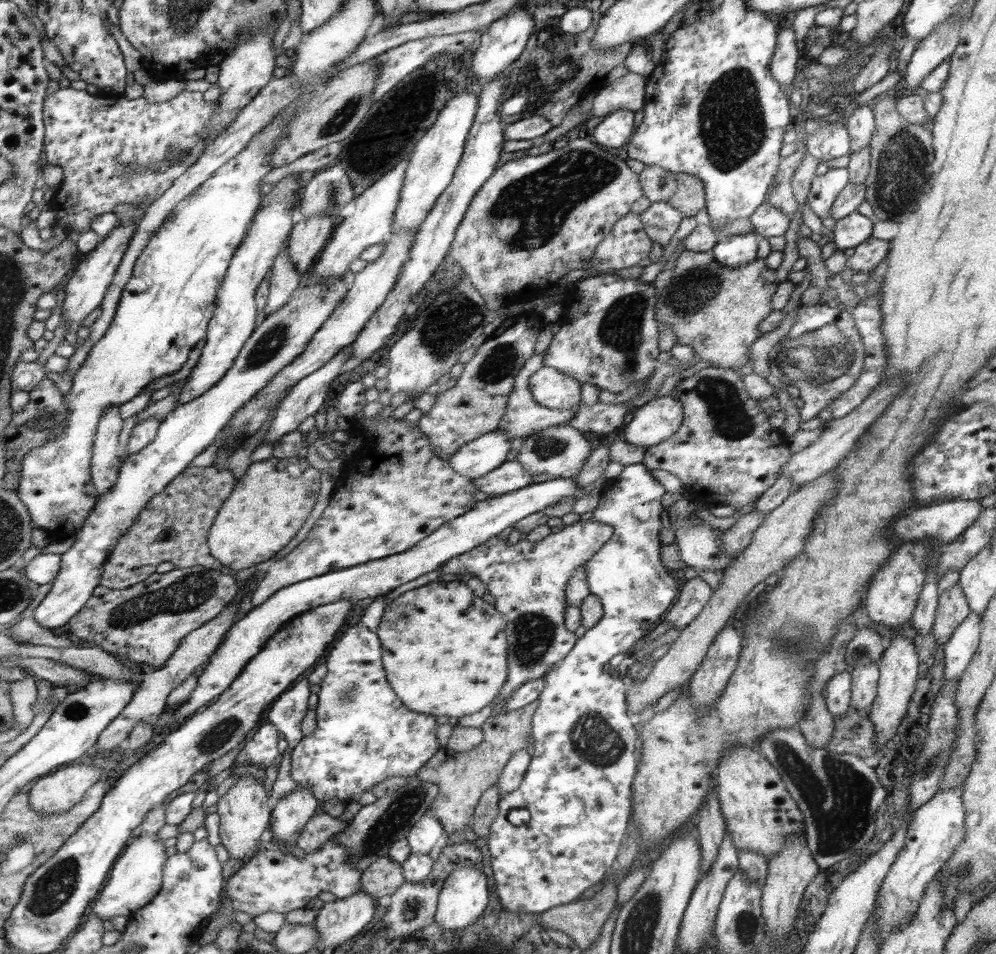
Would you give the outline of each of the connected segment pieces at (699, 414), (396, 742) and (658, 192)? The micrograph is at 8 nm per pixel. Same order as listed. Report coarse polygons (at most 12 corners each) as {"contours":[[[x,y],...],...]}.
{"contours":[[[707,367],[672,390],[681,429],[650,470],[708,507],[755,502],[792,458],[742,376]],[[344,632],[324,660],[317,729],[291,752],[319,803],[413,776],[436,716],[388,683],[380,636]],[[645,166],[641,189],[651,203],[668,202],[676,190],[673,172]]]}

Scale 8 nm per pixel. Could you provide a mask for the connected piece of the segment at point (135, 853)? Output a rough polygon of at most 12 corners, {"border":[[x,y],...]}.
{"border":[[156,834],[136,836],[91,913],[102,921],[153,902],[168,858]]}

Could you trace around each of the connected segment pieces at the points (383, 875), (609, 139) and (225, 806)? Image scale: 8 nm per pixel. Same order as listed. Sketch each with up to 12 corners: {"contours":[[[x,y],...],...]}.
{"contours":[[[386,855],[362,873],[360,892],[385,902],[404,882]],[[625,107],[595,121],[587,133],[611,151],[632,140],[635,111]],[[260,778],[240,779],[217,801],[229,858],[257,854],[272,808]]]}

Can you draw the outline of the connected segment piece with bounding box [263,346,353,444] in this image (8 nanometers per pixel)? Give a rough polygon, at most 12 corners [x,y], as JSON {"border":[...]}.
{"border":[[353,348],[290,387],[263,443],[274,444],[318,413]]}

